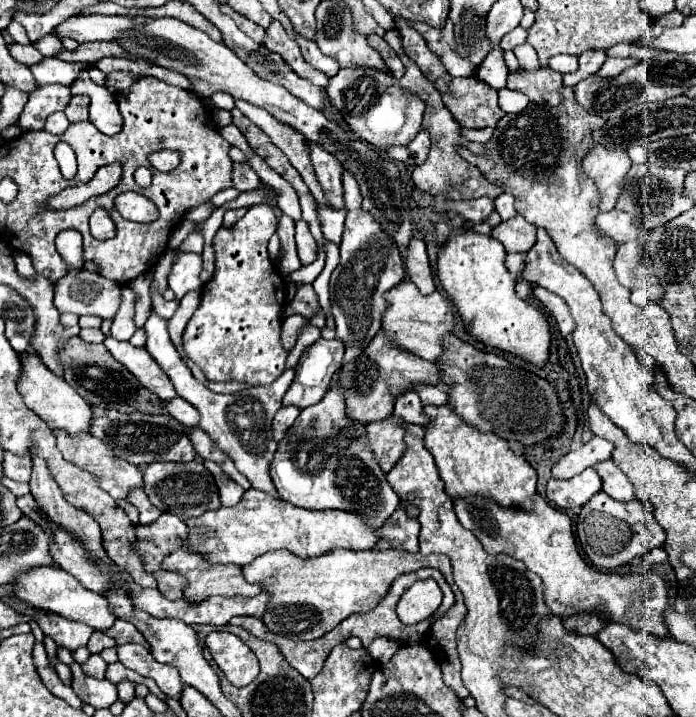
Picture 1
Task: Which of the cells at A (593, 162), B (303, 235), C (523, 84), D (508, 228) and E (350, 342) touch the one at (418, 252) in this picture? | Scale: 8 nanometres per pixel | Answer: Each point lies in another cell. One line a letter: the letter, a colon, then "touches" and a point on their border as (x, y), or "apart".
A: apart
B: apart
C: apart
D: apart
E: touches (404, 267)

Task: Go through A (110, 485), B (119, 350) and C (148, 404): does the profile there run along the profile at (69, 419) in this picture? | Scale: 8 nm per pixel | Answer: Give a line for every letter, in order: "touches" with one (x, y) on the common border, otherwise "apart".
A: touches (69, 434)
B: apart
C: touches (75, 390)

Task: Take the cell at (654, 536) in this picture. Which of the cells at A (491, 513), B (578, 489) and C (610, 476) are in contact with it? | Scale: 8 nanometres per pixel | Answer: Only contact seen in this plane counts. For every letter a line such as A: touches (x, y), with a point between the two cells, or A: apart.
A: touches (603, 569)
B: touches (590, 498)
C: touches (616, 499)

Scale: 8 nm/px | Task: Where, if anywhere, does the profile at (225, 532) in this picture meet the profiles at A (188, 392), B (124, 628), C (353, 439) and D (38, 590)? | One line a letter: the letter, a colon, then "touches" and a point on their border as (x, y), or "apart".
A: touches (265, 492)
B: apart
C: touches (330, 509)
D: apart

